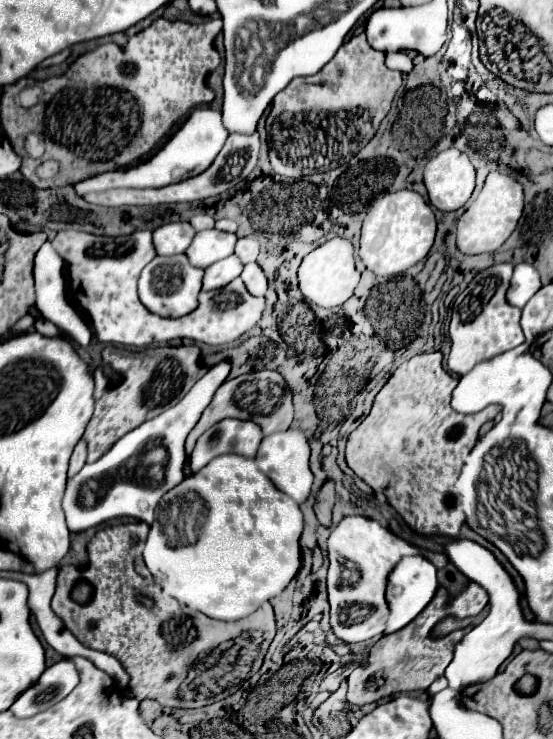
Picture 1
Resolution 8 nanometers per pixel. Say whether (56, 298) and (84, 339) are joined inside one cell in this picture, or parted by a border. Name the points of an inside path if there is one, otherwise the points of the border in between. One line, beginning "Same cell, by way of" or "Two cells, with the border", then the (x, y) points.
Same cell, by way of (71, 318)

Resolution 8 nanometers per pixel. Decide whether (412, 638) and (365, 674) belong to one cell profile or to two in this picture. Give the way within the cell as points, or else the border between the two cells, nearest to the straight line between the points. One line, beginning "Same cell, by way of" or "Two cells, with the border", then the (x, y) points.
Same cell, by way of (391, 653)

